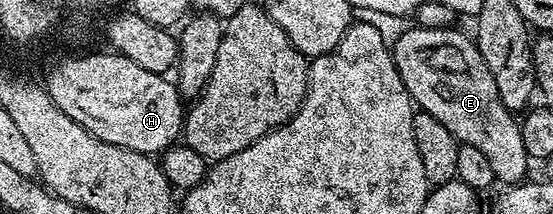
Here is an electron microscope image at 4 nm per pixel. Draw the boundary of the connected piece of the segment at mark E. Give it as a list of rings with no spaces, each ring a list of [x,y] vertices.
[[[411,26],[411,31],[406,31],[398,40],[393,40],[392,54],[394,64],[400,73],[400,77],[404,81],[404,85],[408,89],[410,98],[414,100],[418,111],[427,111],[432,117],[436,117],[436,121],[440,121],[440,125],[444,125],[444,129],[448,129],[448,133],[452,133],[459,144],[467,143],[468,145],[476,145],[476,149],[480,149],[480,153],[484,153],[484,157],[488,157],[488,161],[492,161],[492,169],[494,170],[494,178],[499,184],[513,185],[519,181],[525,180],[526,166],[532,163],[529,155],[524,149],[524,137],[522,136],[522,128],[519,120],[510,112],[510,110],[500,101],[500,93],[496,89],[496,81],[492,77],[492,73],[488,73],[488,65],[484,65],[484,57],[480,57],[480,49],[477,42],[473,38],[470,39],[464,32],[458,31],[454,27],[445,27],[444,29],[428,29],[427,27]]]

